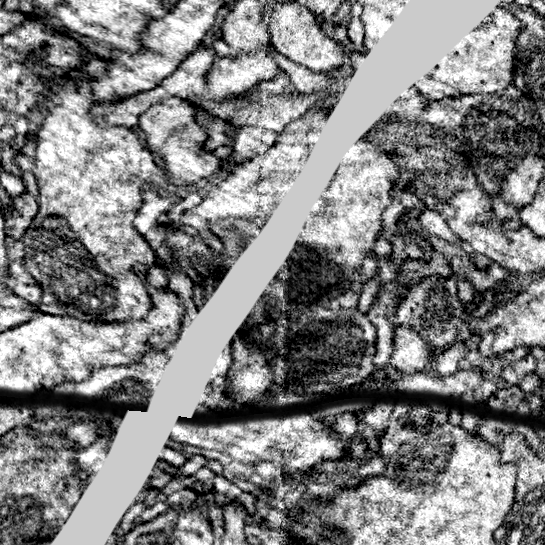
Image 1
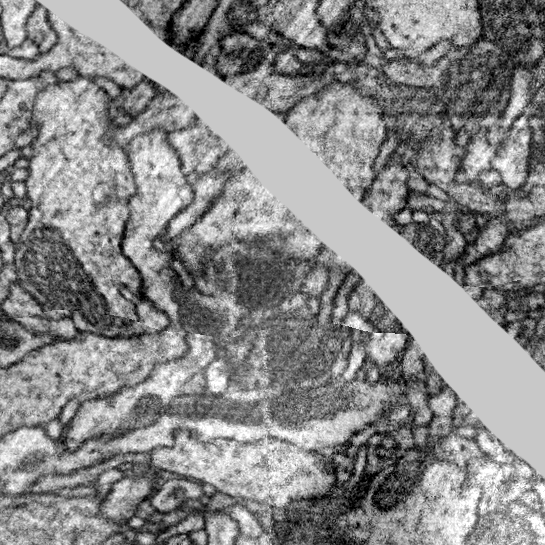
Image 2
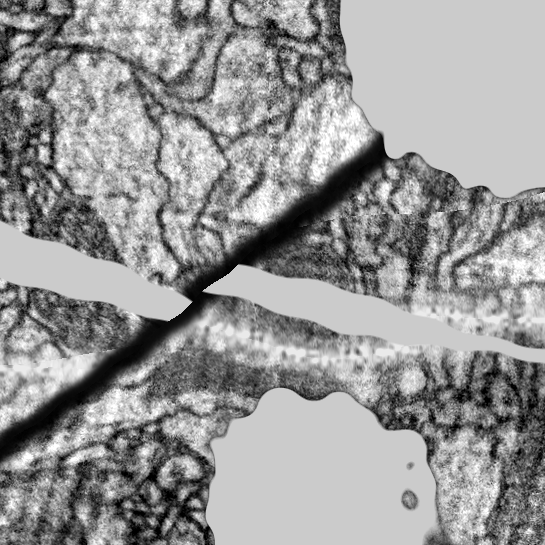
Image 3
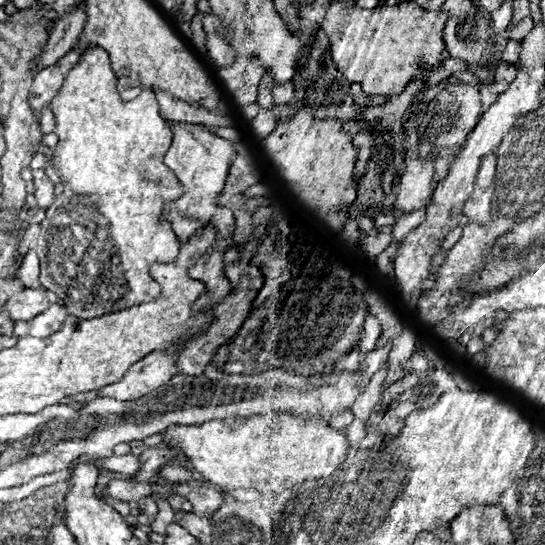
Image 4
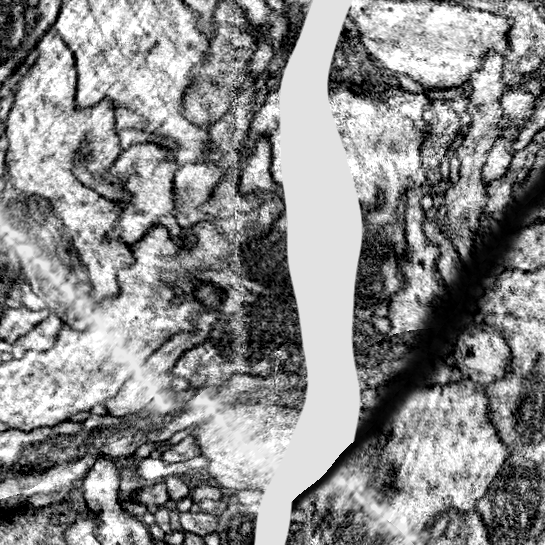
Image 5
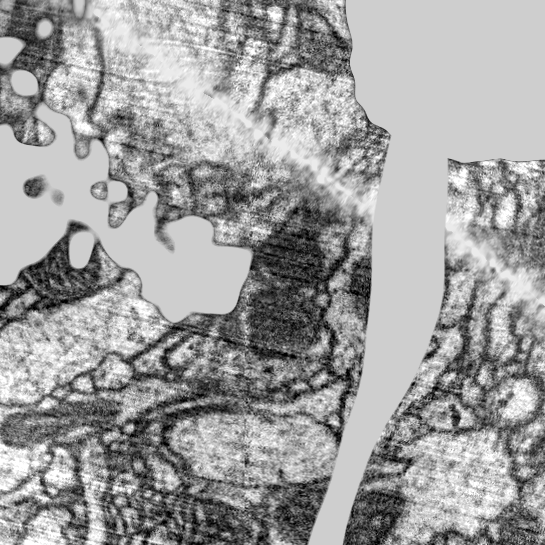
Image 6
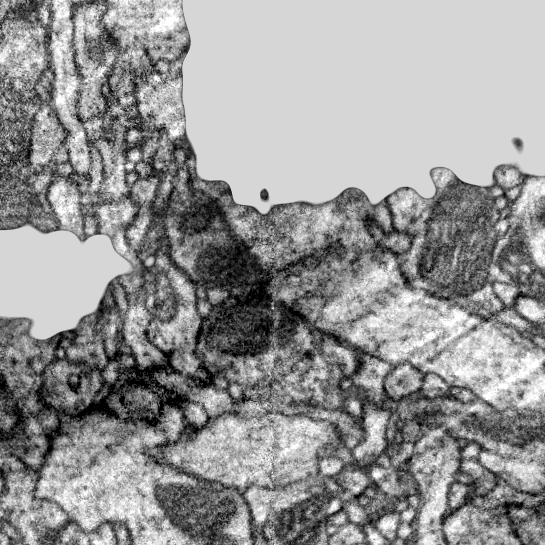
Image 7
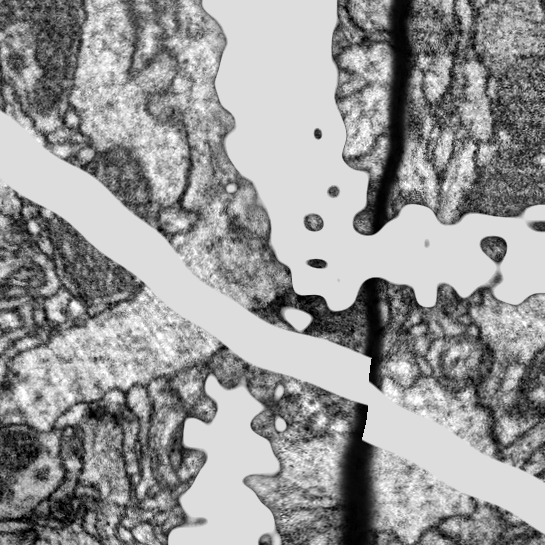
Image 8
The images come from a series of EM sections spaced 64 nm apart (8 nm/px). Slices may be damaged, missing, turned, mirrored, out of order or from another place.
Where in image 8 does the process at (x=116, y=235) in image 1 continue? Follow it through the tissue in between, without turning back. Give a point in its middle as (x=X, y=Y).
(x=141, y=168)

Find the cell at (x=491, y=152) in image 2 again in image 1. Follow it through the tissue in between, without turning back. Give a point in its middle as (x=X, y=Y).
(x=501, y=213)

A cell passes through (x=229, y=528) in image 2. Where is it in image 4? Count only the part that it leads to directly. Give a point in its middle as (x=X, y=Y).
(x=206, y=502)

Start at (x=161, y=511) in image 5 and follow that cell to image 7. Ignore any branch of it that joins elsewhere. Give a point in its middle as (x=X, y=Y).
(x=385, y=525)

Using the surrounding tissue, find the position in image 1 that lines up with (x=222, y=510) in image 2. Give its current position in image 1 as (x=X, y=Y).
(x=235, y=482)

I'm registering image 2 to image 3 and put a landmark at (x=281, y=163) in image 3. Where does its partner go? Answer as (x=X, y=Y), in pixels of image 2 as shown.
(x=244, y=184)

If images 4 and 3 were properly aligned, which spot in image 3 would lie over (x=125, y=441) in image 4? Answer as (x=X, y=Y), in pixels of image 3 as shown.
(x=127, y=429)

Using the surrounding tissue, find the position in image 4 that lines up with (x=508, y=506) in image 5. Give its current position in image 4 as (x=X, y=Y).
(x=538, y=490)

